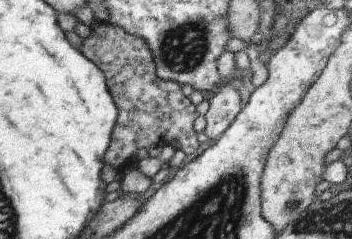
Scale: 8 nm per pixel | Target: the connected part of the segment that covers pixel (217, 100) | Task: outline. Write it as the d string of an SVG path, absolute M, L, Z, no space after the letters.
M224 82L213 90L208 102L209 110L204 115L207 121L204 133L207 138L213 140L221 137L242 110L240 92L231 84Z

